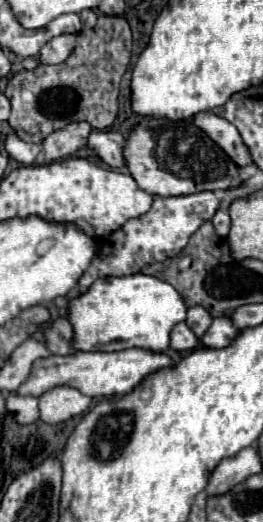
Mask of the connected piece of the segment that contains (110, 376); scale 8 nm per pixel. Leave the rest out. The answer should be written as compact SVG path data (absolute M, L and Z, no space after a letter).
M138 347L122 349L122 351L114 351L114 353L80 351L80 355L68 355L68 359L64 359L62 355L50 355L48 359L38 359L34 363L32 379L28 379L28 383L24 383L24 387L20 387L20 391L16 391L16 393L40 397L42 393L46 393L52 387L68 385L68 387L76 387L78 391L82 391L84 395L90 395L90 397L128 395L148 375L152 375L160 369L172 369L174 365L176 365L176 361L172 357L168 357L166 353L154 353L154 351L138 349Z

